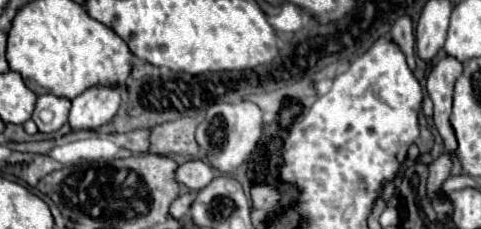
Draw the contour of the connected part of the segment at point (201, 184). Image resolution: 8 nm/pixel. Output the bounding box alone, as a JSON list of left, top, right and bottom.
[177,160,213,190]

